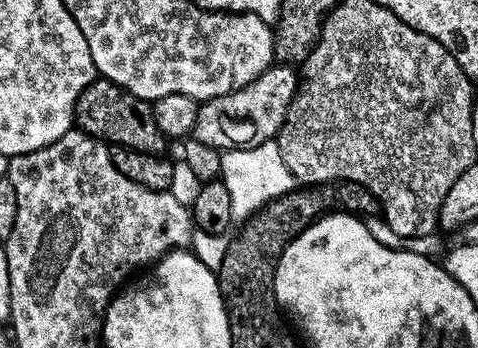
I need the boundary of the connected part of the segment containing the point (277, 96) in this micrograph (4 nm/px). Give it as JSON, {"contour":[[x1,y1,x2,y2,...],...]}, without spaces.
{"contour":[[272,66,260,74,253,82,241,86,235,92,205,100,199,104,197,122,195,123,194,139,205,142,205,146,213,146,220,150,245,149,261,146,266,140,278,137,281,126,289,114,289,106,301,83,296,69,291,66]]}

